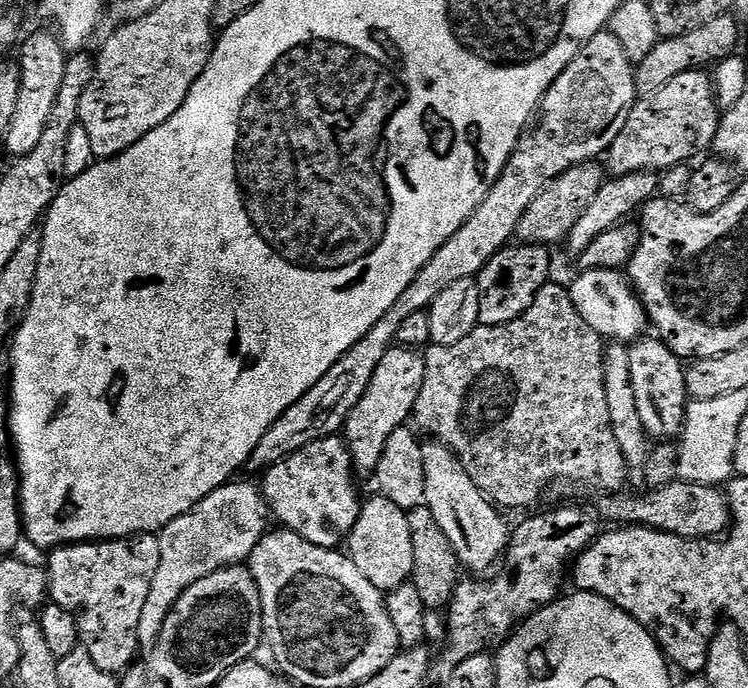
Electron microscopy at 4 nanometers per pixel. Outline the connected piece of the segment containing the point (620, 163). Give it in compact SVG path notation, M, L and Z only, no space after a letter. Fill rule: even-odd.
M697 70L695 72L687 72L686 74L678 74L678 78L672 79L671 82L666 82L666 86L662 86L662 90L654 90L654 94L650 94L649 96L640 96L637 99L636 105L632 107L630 110L630 118L626 118L626 126L622 126L622 134L618 134L618 138L614 138L614 142L609 146L608 151L606 153L606 168L612 176L625 176L626 174L634 174L635 172L655 172L659 173L661 170L666 168L672 168L675 164L683 164L685 162L691 161L691 156L699 157L701 154L699 152L709 151L712 148L712 143L714 142L714 138L716 137L716 131L718 130L718 126L720 125L720 117L722 115L722 109L719 104L716 103L716 93L712 91L712 78L711 75L707 71Z

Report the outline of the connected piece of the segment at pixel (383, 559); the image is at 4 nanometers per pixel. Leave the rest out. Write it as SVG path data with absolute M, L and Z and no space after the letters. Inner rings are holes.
M376 494L373 500L365 499L360 506L358 522L354 522L354 530L346 541L346 555L354 566L365 576L381 594L394 591L398 586L409 583L414 570L414 542L410 542L410 522L408 512L394 506L390 498Z

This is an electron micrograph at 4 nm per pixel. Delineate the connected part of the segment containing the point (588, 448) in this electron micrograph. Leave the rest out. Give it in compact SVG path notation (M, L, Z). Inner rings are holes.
M549 282L538 290L534 302L517 320L511 320L498 326L480 324L462 342L454 342L450 346L432 344L423 353L426 362L426 378L422 382L422 394L418 394L414 424L421 433L429 432L429 437L435 438L439 443L451 449L452 453L462 462L466 474L474 478L474 486L482 490L493 504L501 509L528 508L540 500L540 495L547 490L548 484L555 480L569 480L572 484L589 484L597 488L600 494L616 494L628 480L628 467L622 458L622 450L618 450L618 442L614 438L614 430L610 430L610 410L606 410L606 390L602 382L602 370L592 360L599 361L602 356L602 337L592 328L582 322L582 314L572 301L572 293L555 282Z

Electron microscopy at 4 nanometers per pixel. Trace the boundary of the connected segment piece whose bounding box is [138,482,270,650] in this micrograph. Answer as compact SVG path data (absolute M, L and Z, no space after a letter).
M229 482L214 490L198 506L194 506L182 518L174 518L158 533L162 558L158 558L158 574L150 582L150 594L142 609L142 622L138 622L138 638L141 649L151 649L162 630L168 612L178 598L198 578L206 578L223 568L240 566L252 555L254 546L269 531L270 509L263 491L252 484Z

